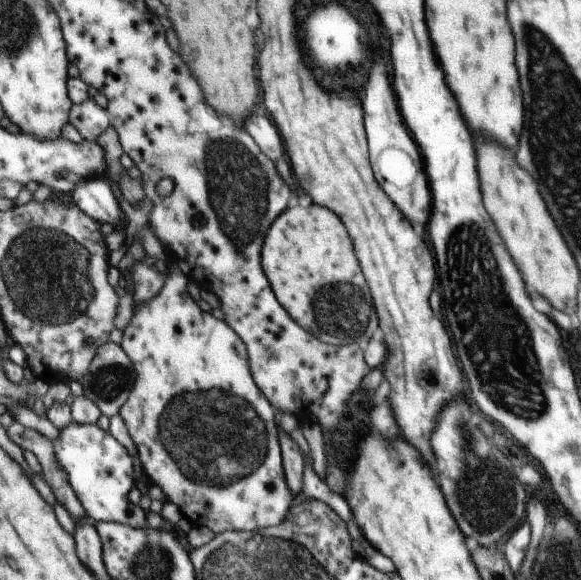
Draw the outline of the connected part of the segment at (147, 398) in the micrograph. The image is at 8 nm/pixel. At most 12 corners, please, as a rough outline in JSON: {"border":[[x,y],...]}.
{"border":[[170,266],[119,414],[193,525],[292,502],[243,339]]}

